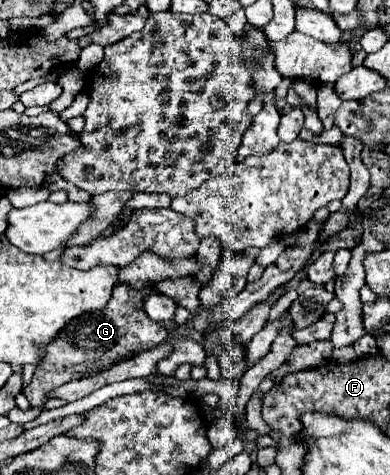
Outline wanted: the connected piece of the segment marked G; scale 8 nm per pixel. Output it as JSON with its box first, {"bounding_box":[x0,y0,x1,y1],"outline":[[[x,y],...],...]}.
{"bounding_box":[23,286,167,406],"outline":[[[115,286],[109,304],[103,310],[81,314],[73,318],[51,344],[47,344],[45,360],[35,370],[31,382],[23,388],[23,394],[31,402],[31,406],[39,406],[45,402],[45,394],[73,378],[83,378],[85,370],[95,370],[97,366],[111,366],[123,356],[135,354],[137,350],[149,350],[167,340],[167,330],[153,322],[143,306],[143,296],[129,286]]]}

